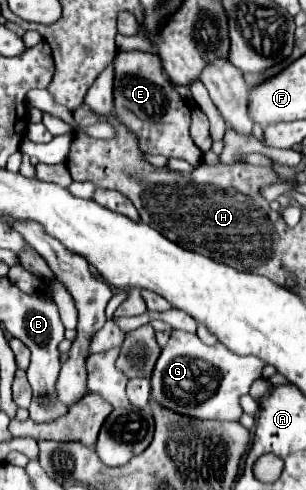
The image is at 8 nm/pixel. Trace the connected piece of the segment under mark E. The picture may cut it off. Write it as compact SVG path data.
M119 51L115 57L113 97L115 97L113 117L137 137L139 149L143 153L179 157L189 161L193 167L199 167L203 163L201 149L189 137L189 125L191 125L189 105L179 97L179 93L165 77L157 53Z

